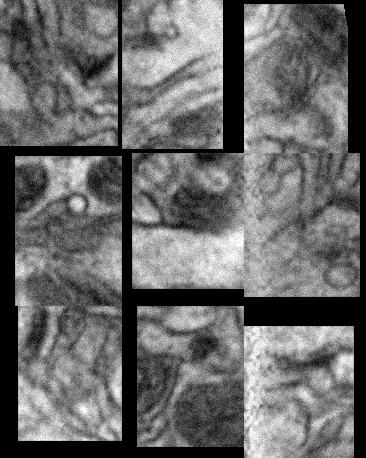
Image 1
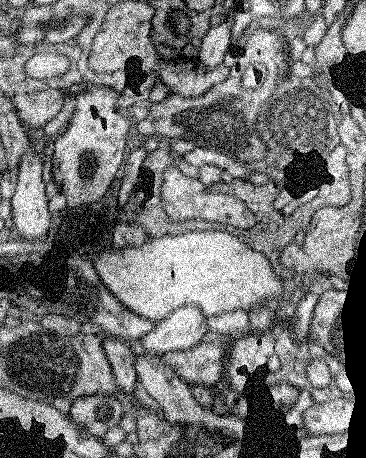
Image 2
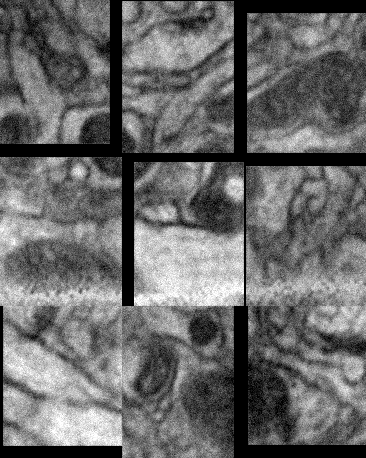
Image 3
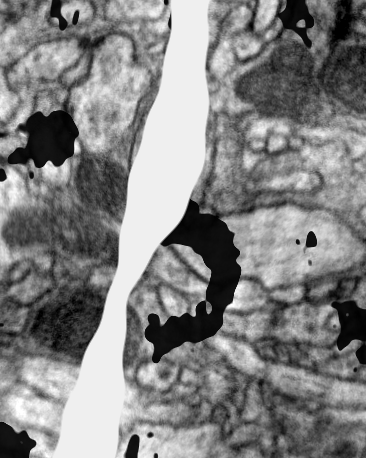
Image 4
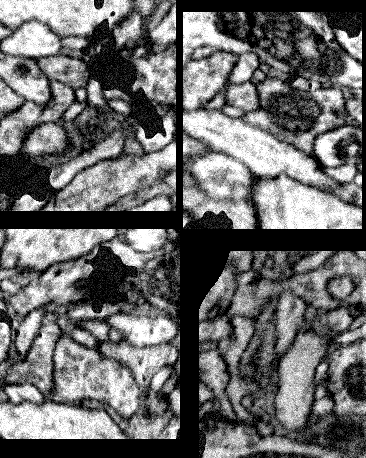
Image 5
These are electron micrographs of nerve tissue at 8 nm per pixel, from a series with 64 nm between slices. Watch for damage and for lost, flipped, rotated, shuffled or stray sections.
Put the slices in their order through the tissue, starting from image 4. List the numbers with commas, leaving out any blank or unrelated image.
4, 2, 5, 3, 1

